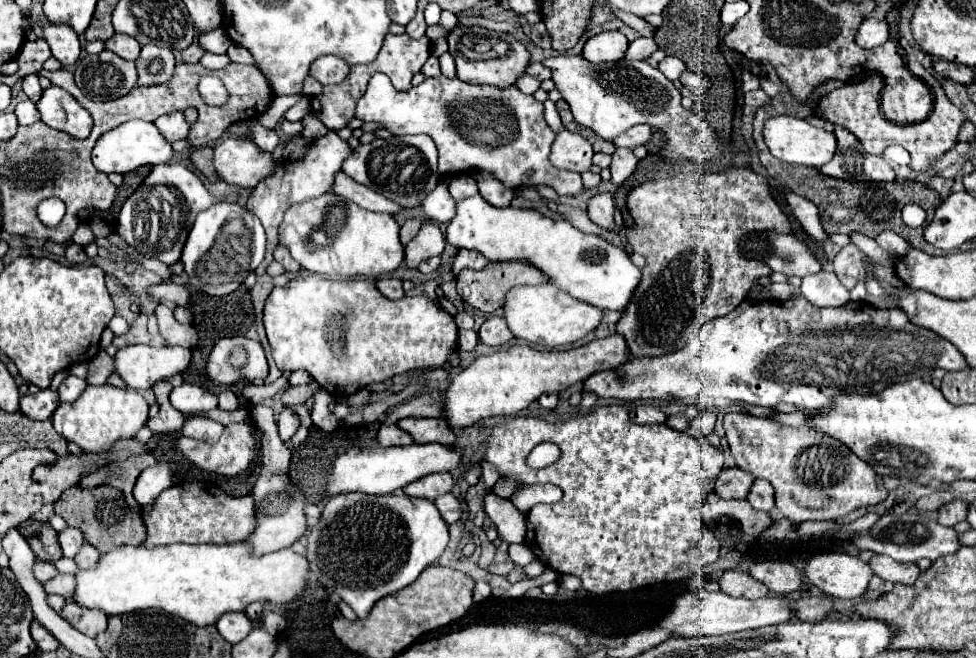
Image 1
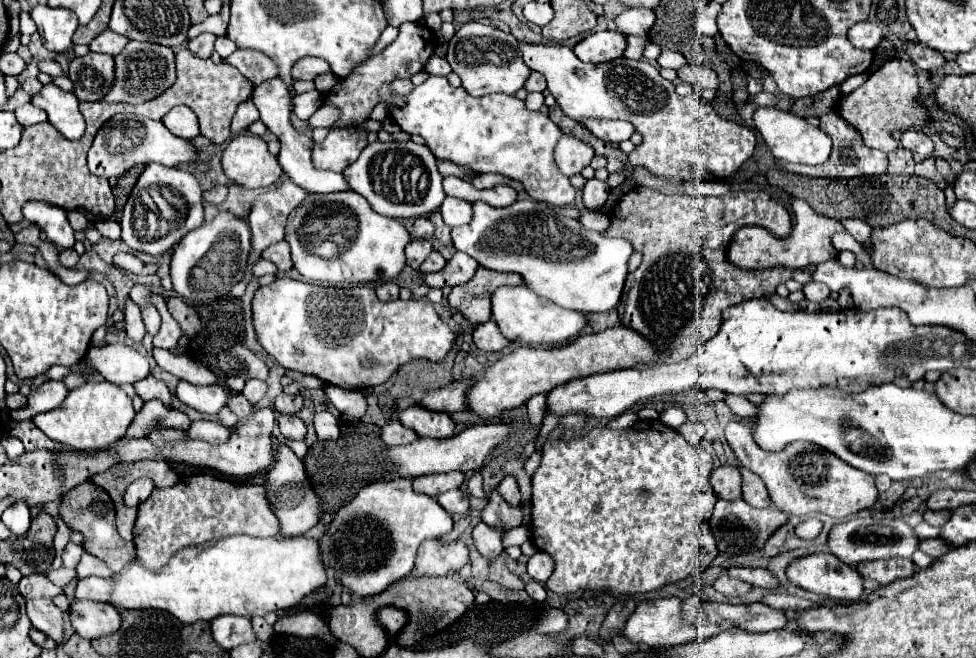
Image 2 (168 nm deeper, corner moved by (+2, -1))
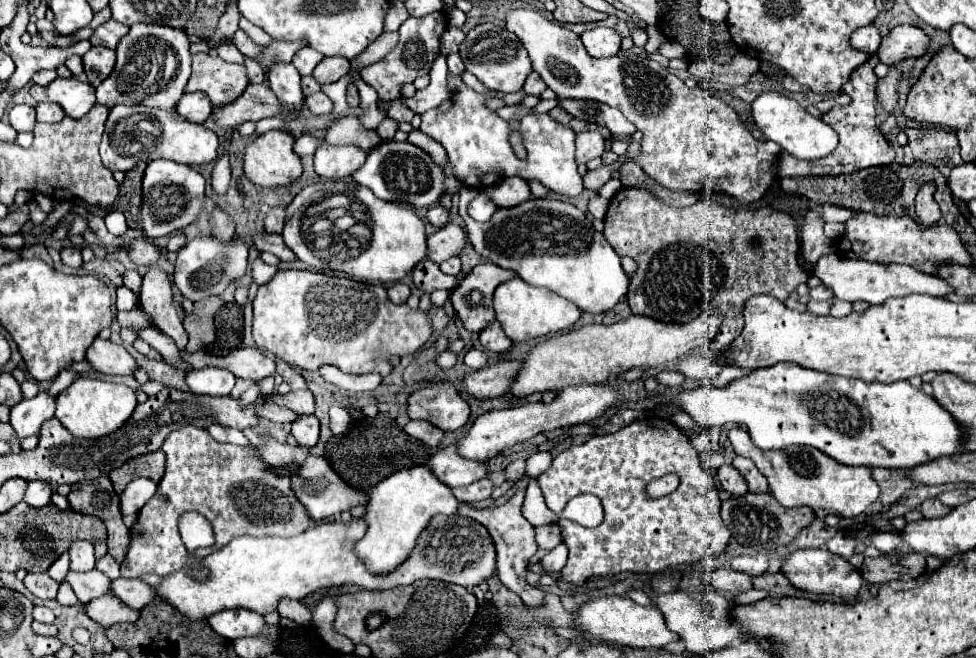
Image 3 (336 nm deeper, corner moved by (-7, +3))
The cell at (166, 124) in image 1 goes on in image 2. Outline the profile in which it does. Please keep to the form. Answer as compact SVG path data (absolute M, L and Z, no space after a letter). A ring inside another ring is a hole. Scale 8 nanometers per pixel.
M175 106L169 114L165 114L163 124L171 130L171 134L179 138L195 138L199 134L199 124L197 116L189 106Z

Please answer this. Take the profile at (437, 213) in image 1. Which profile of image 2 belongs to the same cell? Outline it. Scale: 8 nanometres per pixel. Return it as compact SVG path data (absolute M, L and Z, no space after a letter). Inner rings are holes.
M445 198L441 204L441 214L445 224L449 224L451 228L461 226L461 224L469 224L473 218L473 208L469 202L465 200L455 200L455 198Z

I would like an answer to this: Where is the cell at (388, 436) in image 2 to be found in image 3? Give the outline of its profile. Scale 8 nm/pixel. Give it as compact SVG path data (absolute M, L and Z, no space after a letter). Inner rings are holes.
M410 420L404 426L404 432L408 432L408 436L424 442L430 448L438 448L440 440L444 436L444 432L440 428L434 428L430 422L424 422L424 420Z

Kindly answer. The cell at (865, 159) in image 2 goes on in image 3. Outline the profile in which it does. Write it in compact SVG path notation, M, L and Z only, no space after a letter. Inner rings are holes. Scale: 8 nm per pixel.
M862 64L860 68L856 68L856 72L852 72L852 76L842 87L842 91L852 98L852 102L848 106L834 106L832 110L828 110L822 116L822 120L838 132L838 136L840 136L838 148L830 156L824 156L820 160L798 160L798 158L782 152L778 158L778 176L780 178L786 178L786 176L838 176L838 174L852 174L862 168L884 166L884 164L894 162L896 152L886 142L886 138L880 134L880 130L876 128L876 122L874 122L874 118L876 118L874 82L876 82L876 74L872 72L870 64Z

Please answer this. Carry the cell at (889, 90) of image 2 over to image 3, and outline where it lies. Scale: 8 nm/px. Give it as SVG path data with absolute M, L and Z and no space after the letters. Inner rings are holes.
M892 68L886 78L880 78L876 82L876 102L882 106L884 112L892 114L894 108L898 106L898 82L902 78L902 70L900 68Z

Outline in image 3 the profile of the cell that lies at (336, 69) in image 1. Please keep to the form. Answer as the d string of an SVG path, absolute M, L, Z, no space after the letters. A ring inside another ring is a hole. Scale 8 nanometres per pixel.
M302 48L302 50L298 50L296 54L294 54L294 60L292 60L292 64L296 66L296 70L300 72L300 76L308 76L308 74L312 74L314 72L314 68L318 66L318 62L322 60L324 56L320 54L320 52L316 52L316 50L312 50L312 48Z

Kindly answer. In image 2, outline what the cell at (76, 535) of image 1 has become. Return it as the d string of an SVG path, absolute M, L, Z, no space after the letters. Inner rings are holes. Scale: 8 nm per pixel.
M69 542L63 550L63 566L65 568L75 568L81 560L81 554L83 554L83 546Z

